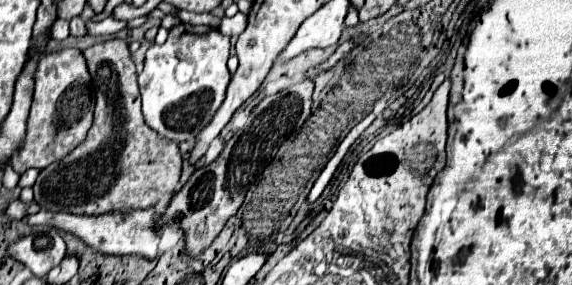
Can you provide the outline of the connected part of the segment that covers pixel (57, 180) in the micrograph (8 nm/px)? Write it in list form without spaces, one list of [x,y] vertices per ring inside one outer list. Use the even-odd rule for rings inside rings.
[[[110,39],[98,45],[92,45],[84,51],[94,91],[96,91],[96,109],[94,123],[76,149],[72,149],[66,159],[54,161],[46,169],[40,171],[34,185],[34,201],[46,211],[64,211],[78,215],[100,215],[110,211],[130,211],[130,209],[146,209],[160,201],[162,195],[170,193],[182,171],[182,155],[174,141],[168,141],[154,133],[142,117],[140,101],[138,101],[138,83],[134,61],[128,51],[128,43],[124,39]]]

